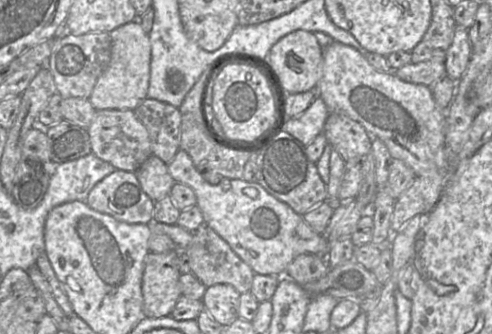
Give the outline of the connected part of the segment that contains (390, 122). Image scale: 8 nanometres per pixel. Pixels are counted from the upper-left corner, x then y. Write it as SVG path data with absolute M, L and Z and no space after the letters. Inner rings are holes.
M334 41L323 48L322 76L314 90L326 104L329 114L345 114L360 123L373 139L385 144L393 159L409 166L416 177L443 171L446 115L437 106L431 87L403 81L393 72L380 72L357 49Z

